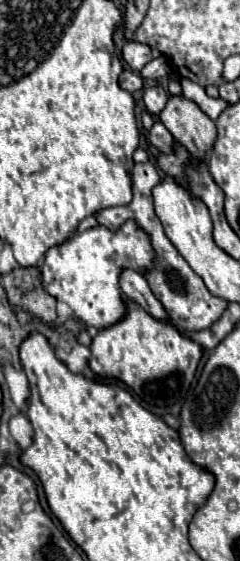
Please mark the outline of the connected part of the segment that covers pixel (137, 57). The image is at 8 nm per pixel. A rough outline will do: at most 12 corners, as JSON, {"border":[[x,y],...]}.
{"border":[[141,42],[123,46],[125,64],[139,72],[153,60],[151,48]]}

